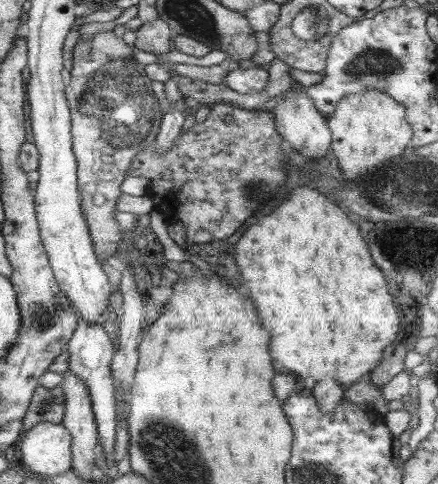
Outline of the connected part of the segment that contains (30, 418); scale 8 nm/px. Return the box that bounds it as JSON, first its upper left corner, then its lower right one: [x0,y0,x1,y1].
[24,385,67,432]

